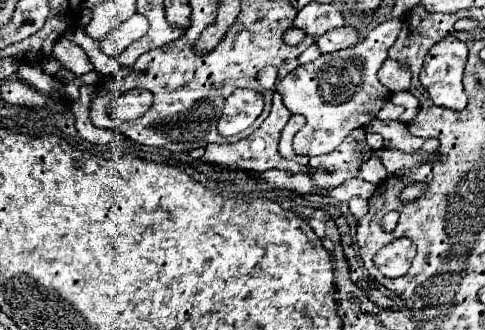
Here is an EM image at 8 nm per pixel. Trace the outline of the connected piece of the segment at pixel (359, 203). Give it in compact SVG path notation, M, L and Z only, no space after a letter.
M351 198L349 200L349 210L355 216L355 220L361 220L365 216L365 212L367 212L367 200L363 200L363 198Z

